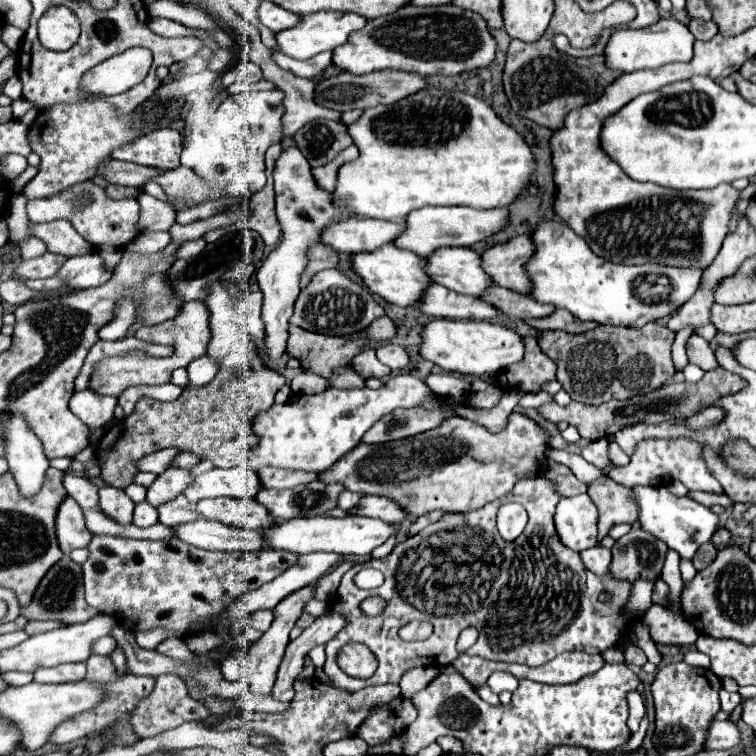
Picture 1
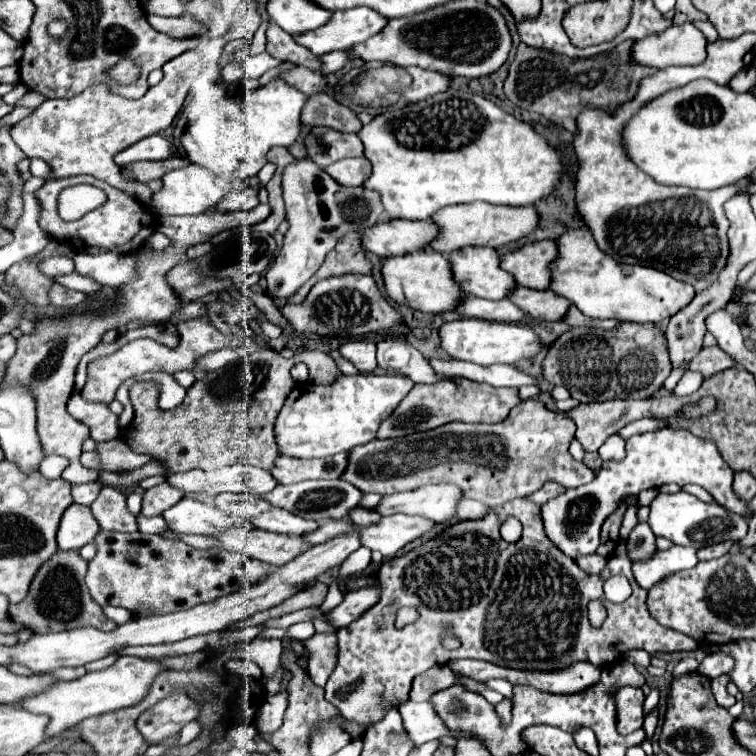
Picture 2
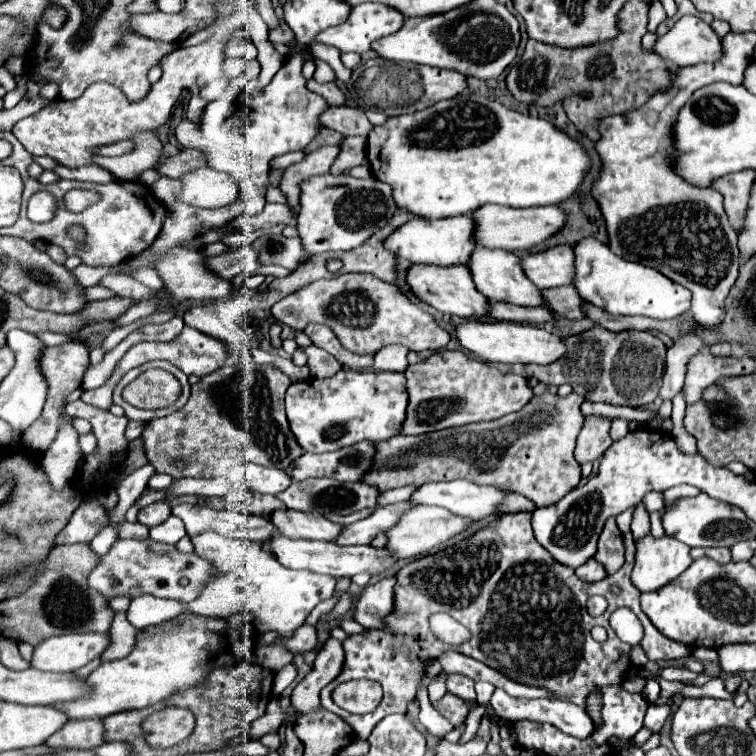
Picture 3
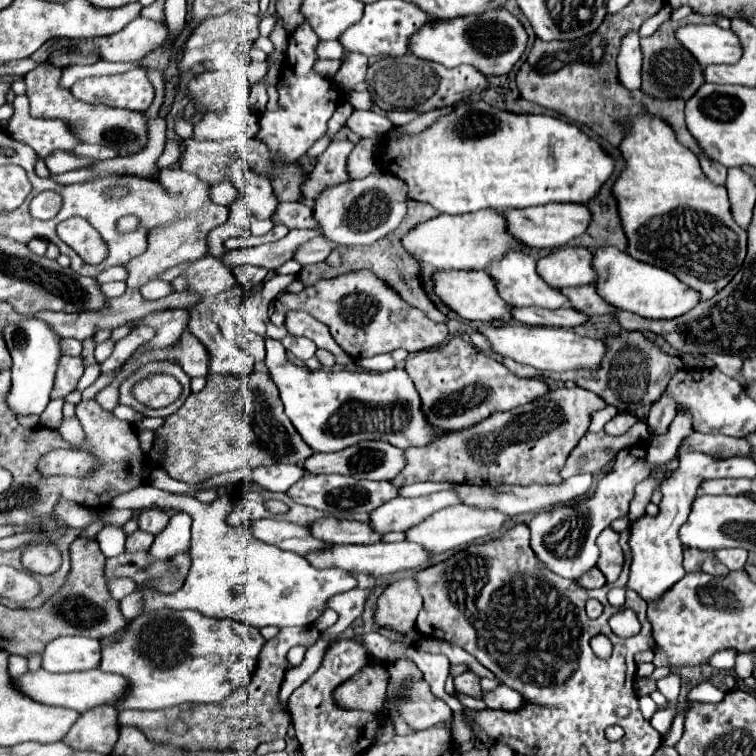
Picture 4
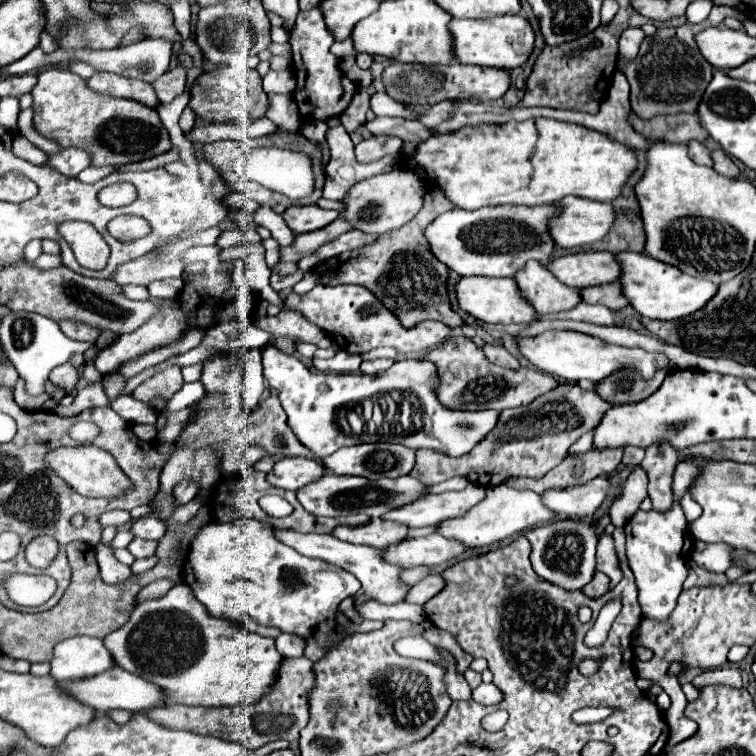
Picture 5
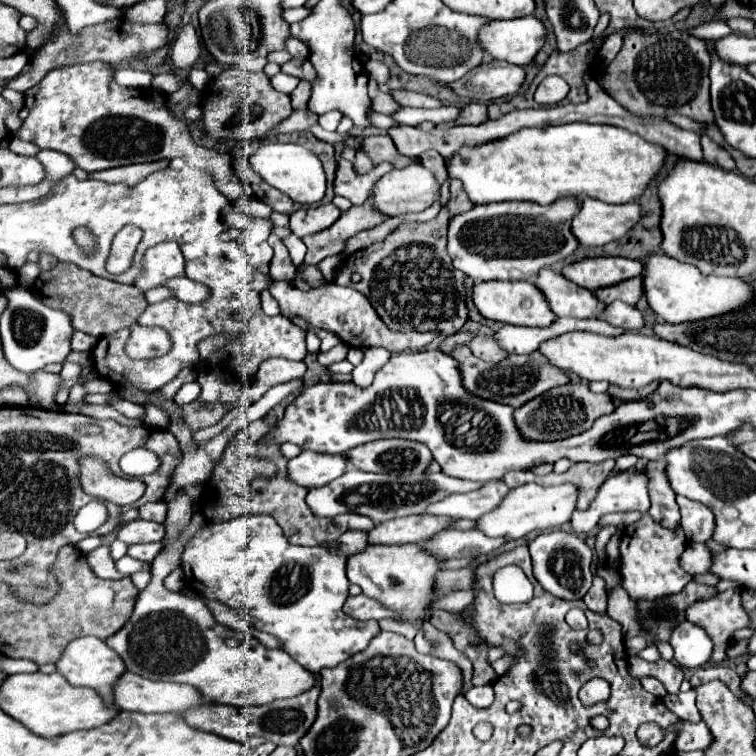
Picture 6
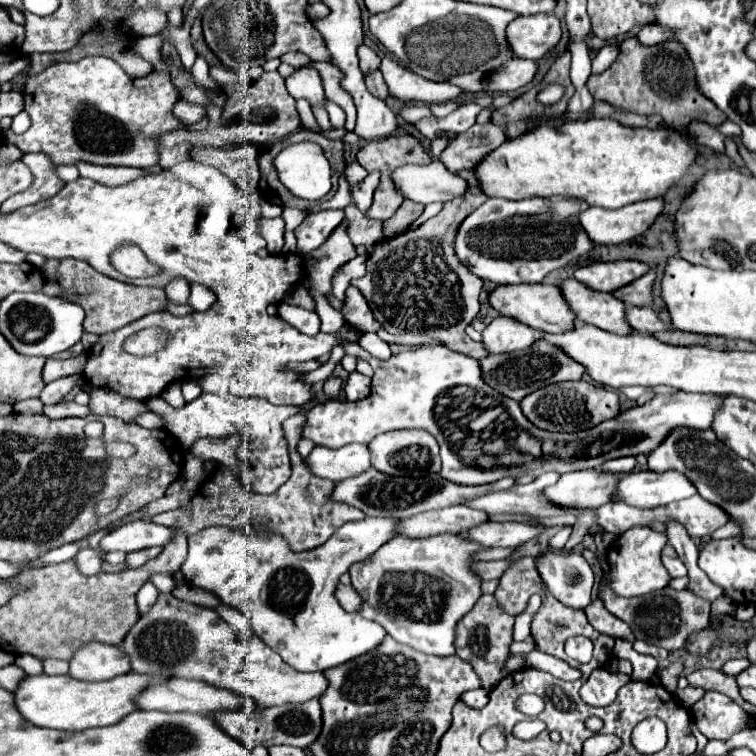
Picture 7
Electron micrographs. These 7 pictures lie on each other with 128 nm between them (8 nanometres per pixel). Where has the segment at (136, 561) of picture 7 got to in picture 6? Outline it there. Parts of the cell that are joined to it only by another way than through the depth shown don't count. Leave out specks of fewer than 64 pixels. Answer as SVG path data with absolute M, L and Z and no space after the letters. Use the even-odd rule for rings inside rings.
M152 542L152 544L136 544L128 548L128 556L142 560L142 562L152 562L156 554L162 550L162 542Z

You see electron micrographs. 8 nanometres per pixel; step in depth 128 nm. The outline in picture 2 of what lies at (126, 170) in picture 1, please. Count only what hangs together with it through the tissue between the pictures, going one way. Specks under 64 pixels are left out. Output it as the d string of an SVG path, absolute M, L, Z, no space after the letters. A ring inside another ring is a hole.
M170 158L170 160L158 160L158 162L134 162L128 166L128 170L132 170L138 182L150 182L150 180L160 180L166 172L184 168L188 164L192 164L188 158Z

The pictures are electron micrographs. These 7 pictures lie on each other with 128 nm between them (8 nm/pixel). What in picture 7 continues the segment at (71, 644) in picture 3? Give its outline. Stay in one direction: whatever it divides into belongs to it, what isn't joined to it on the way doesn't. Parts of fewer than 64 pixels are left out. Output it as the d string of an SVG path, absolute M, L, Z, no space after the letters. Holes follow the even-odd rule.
M88 642L88 646L80 648L70 660L70 676L76 680L110 680L126 672L130 672L128 654L118 646L100 642Z

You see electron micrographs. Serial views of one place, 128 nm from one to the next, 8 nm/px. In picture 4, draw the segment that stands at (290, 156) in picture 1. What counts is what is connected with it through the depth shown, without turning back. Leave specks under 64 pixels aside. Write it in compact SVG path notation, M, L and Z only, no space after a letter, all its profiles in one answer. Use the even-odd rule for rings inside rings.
M376 172L360 180L350 180L328 188L314 206L314 216L330 242L340 246L366 246L394 232L406 216L408 186L390 172Z

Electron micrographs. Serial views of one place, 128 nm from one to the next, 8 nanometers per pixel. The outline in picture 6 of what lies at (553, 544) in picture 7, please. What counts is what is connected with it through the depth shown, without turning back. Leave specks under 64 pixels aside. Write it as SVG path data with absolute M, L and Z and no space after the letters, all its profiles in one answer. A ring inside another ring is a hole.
M628 470L612 474L604 486L600 488L596 500L590 504L586 512L574 512L574 526L572 530L578 536L588 534L598 524L600 516L608 512L648 512L650 498L648 498L648 476L644 472Z

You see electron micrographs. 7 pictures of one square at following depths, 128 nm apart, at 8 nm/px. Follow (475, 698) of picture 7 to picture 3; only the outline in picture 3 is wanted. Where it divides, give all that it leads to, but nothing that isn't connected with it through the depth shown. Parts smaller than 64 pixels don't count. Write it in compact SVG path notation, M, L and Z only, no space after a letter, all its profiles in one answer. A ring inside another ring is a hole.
M494 690L492 694L492 708L502 720L516 722L516 720L538 720L548 722L560 728L562 732L576 736L576 738L588 738L592 734L594 722L586 714L584 708L560 700L546 700L546 698L512 698L504 690Z

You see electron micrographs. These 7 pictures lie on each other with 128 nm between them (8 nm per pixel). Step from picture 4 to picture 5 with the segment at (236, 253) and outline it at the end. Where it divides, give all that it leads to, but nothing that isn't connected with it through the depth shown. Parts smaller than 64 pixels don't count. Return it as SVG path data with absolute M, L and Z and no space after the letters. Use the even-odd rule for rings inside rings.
M340 216L338 220L334 220L332 224L320 228L316 232L298 234L296 244L292 244L292 248L282 248L282 260L284 262L298 262L300 258L314 254L320 246L336 240L338 236L342 236L348 230L354 230L354 226L344 216Z

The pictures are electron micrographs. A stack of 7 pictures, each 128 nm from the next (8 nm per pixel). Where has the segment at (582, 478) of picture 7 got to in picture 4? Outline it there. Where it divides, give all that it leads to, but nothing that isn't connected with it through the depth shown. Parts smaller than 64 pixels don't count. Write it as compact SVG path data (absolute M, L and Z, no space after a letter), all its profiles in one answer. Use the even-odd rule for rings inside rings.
M460 504L456 508L444 508L442 512L436 512L434 516L430 516L430 520L424 520L422 524L418 524L416 528L410 528L408 540L416 542L416 544L424 544L426 548L432 548L432 552L446 552L446 550L454 550L458 546L470 546L474 542L480 542L484 538L488 538L490 534L498 532L512 516L498 512L498 510L480 510L474 506L466 506Z

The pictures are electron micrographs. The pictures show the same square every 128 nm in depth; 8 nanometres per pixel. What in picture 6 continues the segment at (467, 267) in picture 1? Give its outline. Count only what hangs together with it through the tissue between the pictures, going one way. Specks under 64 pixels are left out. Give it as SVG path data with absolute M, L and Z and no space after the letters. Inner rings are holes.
M542 268L540 276L536 278L536 286L544 292L550 308L556 312L556 316L572 316L572 318L602 318L606 304L596 298L592 290L586 290L570 280L566 280L562 274Z

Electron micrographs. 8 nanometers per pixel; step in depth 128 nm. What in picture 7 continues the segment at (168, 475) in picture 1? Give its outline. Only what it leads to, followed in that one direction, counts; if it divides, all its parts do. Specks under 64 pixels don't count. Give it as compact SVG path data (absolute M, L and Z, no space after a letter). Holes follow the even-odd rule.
M138 520L124 524L112 532L108 532L100 540L100 552L108 554L114 550L120 552L136 552L150 546L166 546L174 540L174 530L164 528L160 524L152 524L150 520Z

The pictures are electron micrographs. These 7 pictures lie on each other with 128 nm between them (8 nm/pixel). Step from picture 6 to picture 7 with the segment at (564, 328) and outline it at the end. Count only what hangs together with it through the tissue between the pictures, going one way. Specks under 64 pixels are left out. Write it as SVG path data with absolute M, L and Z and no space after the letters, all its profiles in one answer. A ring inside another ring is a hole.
M498 314L482 332L482 346L488 354L502 354L502 352L514 352L524 350L536 338L544 338L544 332L534 330L516 318Z

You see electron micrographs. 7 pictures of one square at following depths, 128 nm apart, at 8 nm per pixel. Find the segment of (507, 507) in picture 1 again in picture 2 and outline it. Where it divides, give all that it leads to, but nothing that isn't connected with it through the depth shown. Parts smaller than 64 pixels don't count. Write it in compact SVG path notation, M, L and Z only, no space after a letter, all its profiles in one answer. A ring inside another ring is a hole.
M508 518L508 520L502 524L502 528L500 528L500 534L502 534L504 540L508 540L508 542L516 542L516 540L520 538L520 532L522 532L522 528L520 528L520 522L518 522L516 518Z

